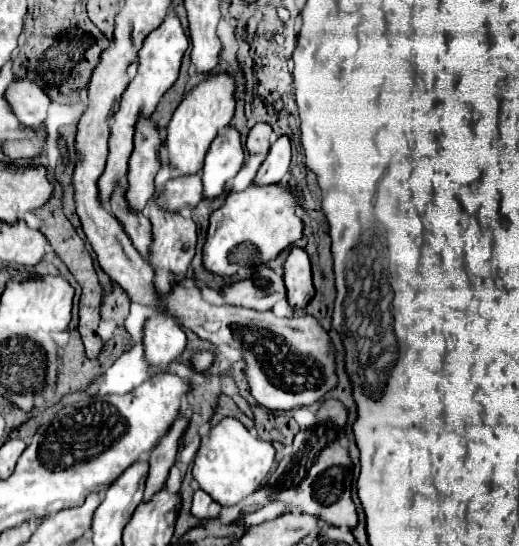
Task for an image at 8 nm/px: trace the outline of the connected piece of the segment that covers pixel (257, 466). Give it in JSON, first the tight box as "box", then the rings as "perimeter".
{"box":[192,417,274,519],"perimeter":[[[234,417],[222,419],[218,425],[214,425],[208,431],[208,435],[202,437],[200,449],[194,459],[192,475],[198,481],[200,489],[194,493],[192,515],[198,519],[212,519],[220,513],[220,509],[222,509],[220,505],[224,505],[224,507],[236,505],[238,501],[242,501],[244,497],[254,493],[262,485],[264,477],[268,475],[272,461],[274,461],[272,443],[250,435],[248,429]]]}

